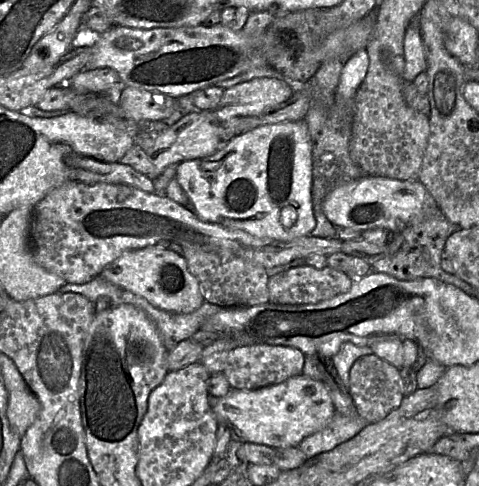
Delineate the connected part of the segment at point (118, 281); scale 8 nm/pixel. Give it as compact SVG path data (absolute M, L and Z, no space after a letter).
M148 246L127 251L104 268L99 276L168 312L191 313L205 301L198 280L189 271L185 257L170 249Z

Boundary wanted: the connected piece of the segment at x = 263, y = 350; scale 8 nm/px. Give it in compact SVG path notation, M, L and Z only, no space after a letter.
M254 344L235 347L227 357L225 369L231 389L254 390L279 384L290 377L303 373L305 354L300 350L283 345Z

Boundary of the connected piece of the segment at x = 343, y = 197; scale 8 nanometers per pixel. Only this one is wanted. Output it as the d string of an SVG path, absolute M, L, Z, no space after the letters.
M364 176L341 183L325 197L322 209L328 220L336 227L349 227L366 231L369 228L381 227L389 231L402 231L422 211L424 204L436 207L437 203L419 179L396 180L380 176Z

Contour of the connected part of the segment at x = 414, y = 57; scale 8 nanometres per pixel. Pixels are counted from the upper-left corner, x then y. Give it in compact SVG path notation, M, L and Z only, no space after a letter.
M412 19L405 31L403 51L405 60L403 78L405 82L412 82L419 73L426 71L427 67L425 49L417 20Z

